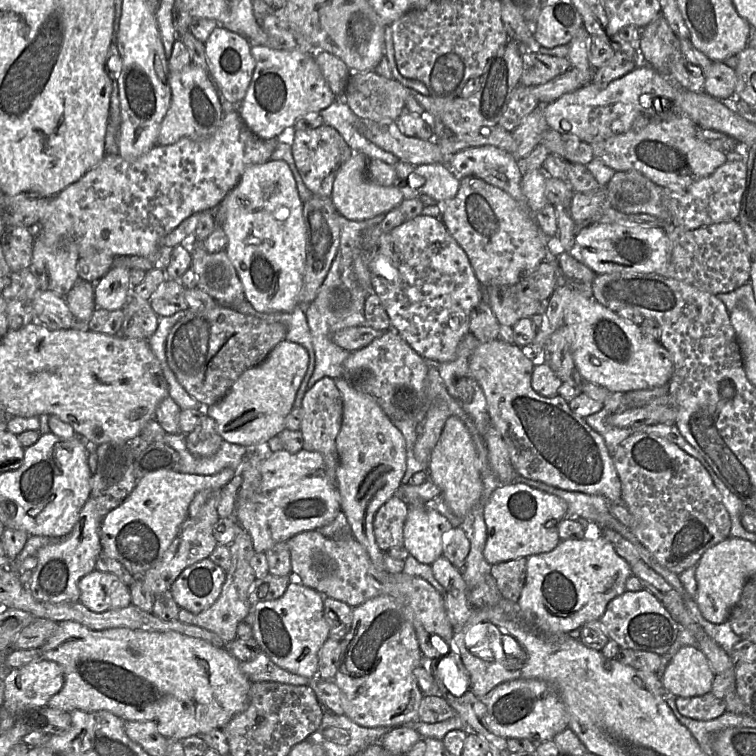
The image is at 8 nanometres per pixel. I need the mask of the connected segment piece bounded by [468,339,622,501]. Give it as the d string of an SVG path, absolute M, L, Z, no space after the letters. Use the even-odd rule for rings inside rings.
M500 339L479 343L471 354L468 365L470 375L485 395L492 425L506 443L511 463L519 476L566 491L600 495L607 501L622 500L621 480L603 437L584 418L572 412L559 394L544 397L533 390L531 379L534 360L528 358L519 346Z

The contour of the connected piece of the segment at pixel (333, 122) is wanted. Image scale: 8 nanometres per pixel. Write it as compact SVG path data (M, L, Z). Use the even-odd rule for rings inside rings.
M337 97L320 114L323 124L329 125L339 132L352 152L361 152L368 158L377 158L392 165L398 161L396 156L370 142L359 132L359 123L362 119L352 112L343 99Z

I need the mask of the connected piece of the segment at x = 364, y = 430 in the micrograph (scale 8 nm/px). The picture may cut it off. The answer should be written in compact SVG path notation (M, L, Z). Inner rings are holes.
M336 378L335 384L342 396L342 423L336 437L339 465L336 472L336 483L340 494L341 511L345 514L354 538L364 547L372 564L377 570L386 570L384 552L375 541L373 519L377 510L392 497L406 469L405 440L402 433L393 425L379 404L368 394L352 387L344 378Z

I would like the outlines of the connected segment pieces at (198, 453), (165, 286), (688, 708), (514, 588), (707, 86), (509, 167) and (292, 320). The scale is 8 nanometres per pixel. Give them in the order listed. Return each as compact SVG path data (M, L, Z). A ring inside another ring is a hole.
M204 414L195 429L186 435L187 449L196 457L211 457L221 448L224 439L218 433L217 424Z
M167 276L152 293L149 302L159 317L171 316L181 310L189 309L184 292L185 288L179 280Z
M711 692L695 697L676 697L678 711L695 720L712 720L726 712L723 699L716 698Z
M519 558L491 565L490 574L495 579L501 595L518 602L526 580L527 558Z
M712 62L705 74L704 92L717 100L729 101L734 97L736 82L735 70L723 62Z
M492 145L459 151L447 165L458 177L477 177L497 187L530 211L521 189L522 173L514 156Z
M244 300L237 307L233 308L246 315L252 315L268 322L282 323L287 330L286 340L298 343L303 346L309 354L309 364L303 381L296 393L293 407L301 407L302 399L307 391L308 382L315 368L315 351L312 344L312 337L305 315L305 309L297 305L290 312L264 313L257 311L247 300Z

